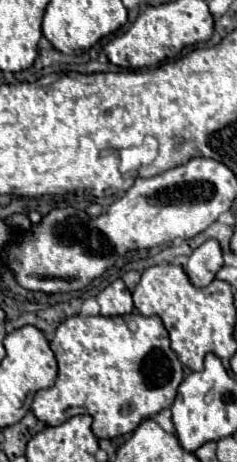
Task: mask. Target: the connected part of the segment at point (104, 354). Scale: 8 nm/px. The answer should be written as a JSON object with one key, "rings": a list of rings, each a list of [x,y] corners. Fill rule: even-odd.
{"rings":[[[119,315],[65,319],[51,339],[59,373],[53,387],[35,395],[31,411],[45,425],[61,425],[73,415],[91,415],[97,439],[131,433],[143,419],[169,409],[183,381],[183,365],[169,347],[169,335],[157,315]]]}

